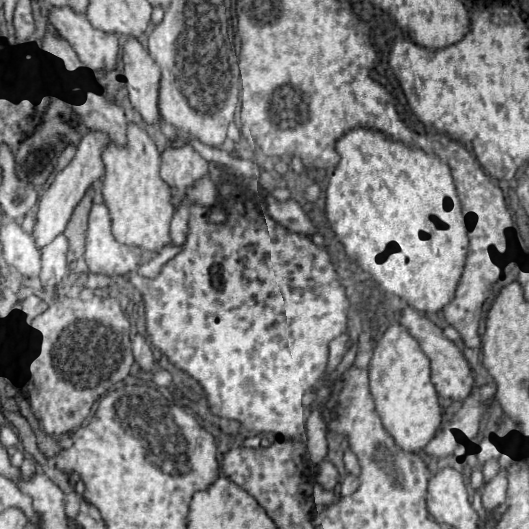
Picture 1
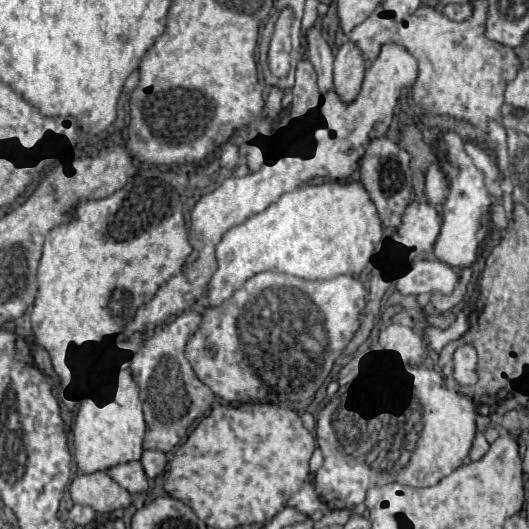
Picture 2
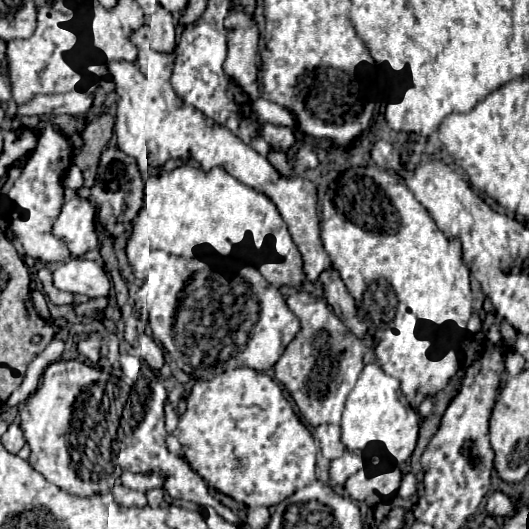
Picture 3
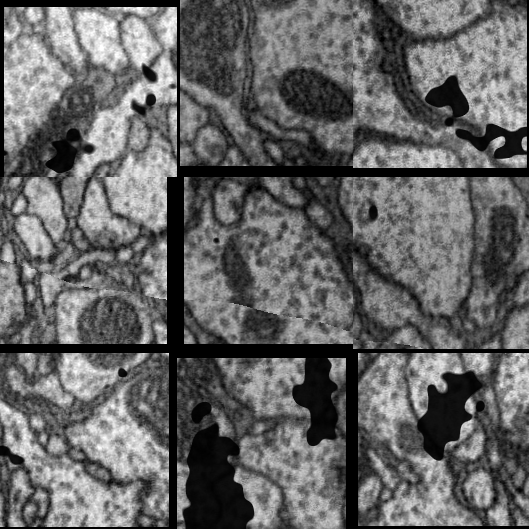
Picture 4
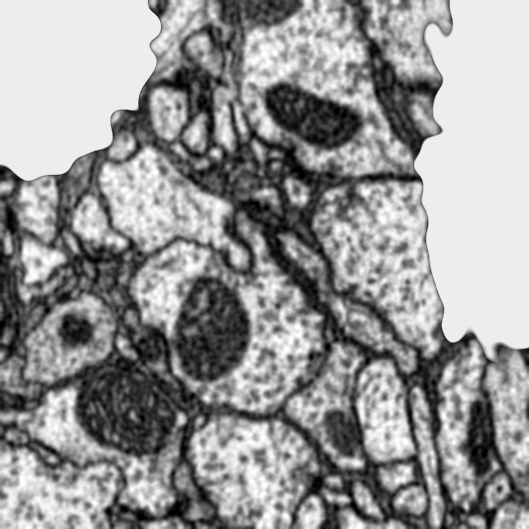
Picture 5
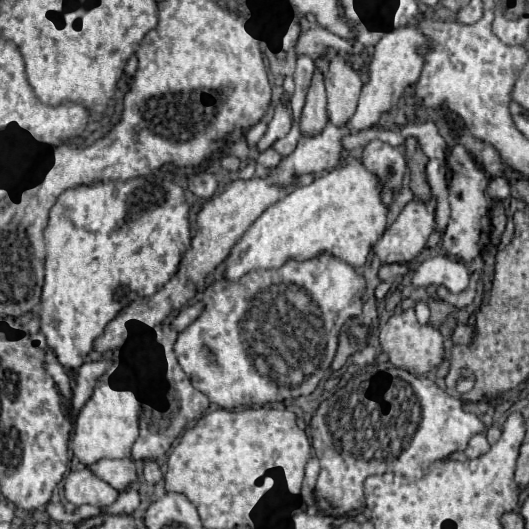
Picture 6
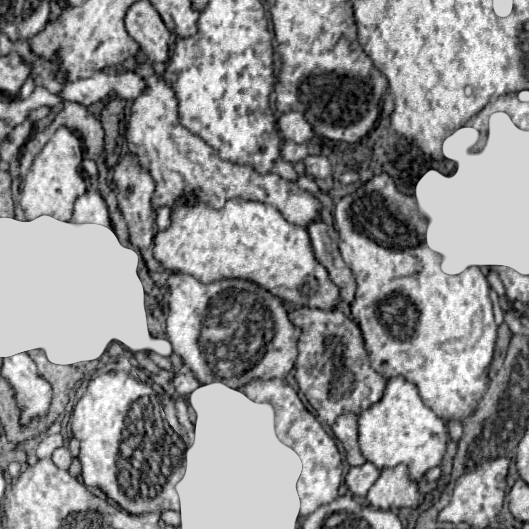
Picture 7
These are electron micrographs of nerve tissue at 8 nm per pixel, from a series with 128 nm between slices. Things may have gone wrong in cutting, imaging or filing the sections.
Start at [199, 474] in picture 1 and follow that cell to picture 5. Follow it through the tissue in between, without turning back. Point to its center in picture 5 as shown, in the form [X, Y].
[118, 416]

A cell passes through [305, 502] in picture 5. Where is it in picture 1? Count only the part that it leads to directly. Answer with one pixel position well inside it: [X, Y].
[327, 475]

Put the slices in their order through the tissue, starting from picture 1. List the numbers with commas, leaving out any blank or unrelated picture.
1, 4, 5, 6, 2, 3, 7

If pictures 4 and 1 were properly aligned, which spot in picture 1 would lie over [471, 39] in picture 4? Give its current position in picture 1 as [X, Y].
[464, 55]

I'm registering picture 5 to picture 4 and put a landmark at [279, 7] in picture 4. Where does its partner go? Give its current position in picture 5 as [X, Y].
[268, 24]

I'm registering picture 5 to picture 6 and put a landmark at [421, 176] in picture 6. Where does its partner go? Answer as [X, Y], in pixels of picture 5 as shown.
[81, 172]

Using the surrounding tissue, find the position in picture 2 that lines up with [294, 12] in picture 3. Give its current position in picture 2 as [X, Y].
[221, 32]

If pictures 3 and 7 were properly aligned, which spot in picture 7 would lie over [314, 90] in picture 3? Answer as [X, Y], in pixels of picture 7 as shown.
[322, 99]

